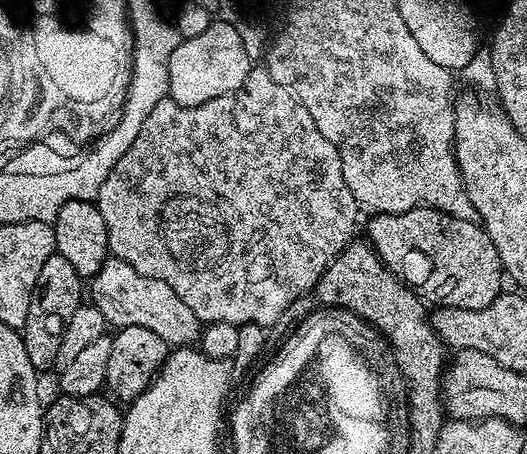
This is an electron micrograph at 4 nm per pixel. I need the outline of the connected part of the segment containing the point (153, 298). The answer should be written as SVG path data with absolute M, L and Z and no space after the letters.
M109 259L104 266L91 278L90 285L97 293L101 311L106 314L113 326L123 327L137 325L154 331L154 335L162 335L162 339L170 347L188 347L199 338L202 332L202 322L166 283L158 279L150 279L146 275L138 275L134 267L125 261Z

